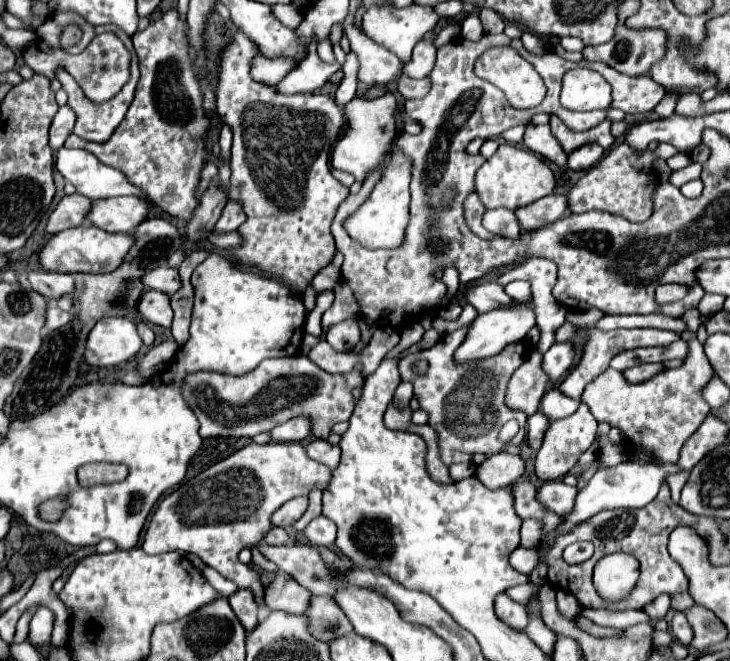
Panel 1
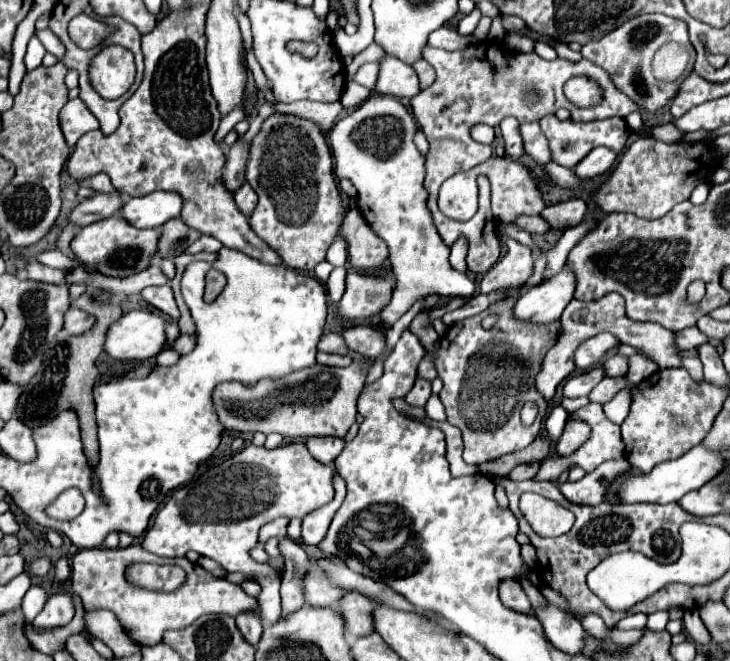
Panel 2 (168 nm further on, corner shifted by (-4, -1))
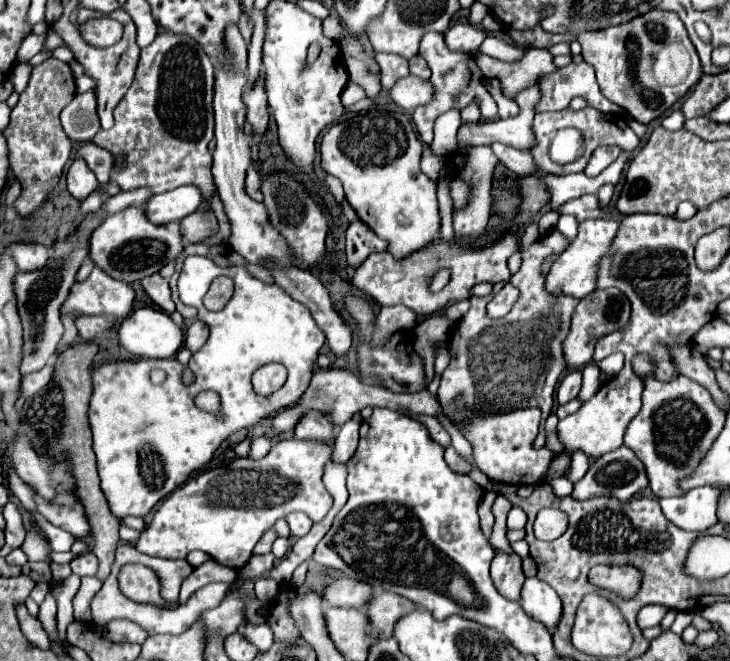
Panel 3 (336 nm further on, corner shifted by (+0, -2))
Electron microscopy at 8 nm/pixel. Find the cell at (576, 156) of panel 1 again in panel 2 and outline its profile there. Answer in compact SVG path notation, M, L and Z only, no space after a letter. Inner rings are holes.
M596 147L574 167L574 171L582 179L590 179L590 177L606 173L614 165L614 161L616 161L614 151L610 151L608 147Z

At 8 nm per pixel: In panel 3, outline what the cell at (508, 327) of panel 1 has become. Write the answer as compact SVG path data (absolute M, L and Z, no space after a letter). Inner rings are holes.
M596 218L596 220L584 220L578 228L578 236L574 242L568 246L568 250L562 252L562 256L552 264L546 288L552 294L566 294L574 298L584 298L596 290L596 280L598 280L598 264L608 254L608 248L612 246L612 240L616 238L616 232L620 228L618 220L610 218Z

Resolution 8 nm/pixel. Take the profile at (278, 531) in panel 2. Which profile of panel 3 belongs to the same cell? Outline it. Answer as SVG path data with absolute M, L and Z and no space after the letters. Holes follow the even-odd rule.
M268 530L268 532L260 538L260 542L256 544L254 554L266 554L266 552L270 552L270 548L272 548L272 542L274 542L274 540L276 540L274 530Z

